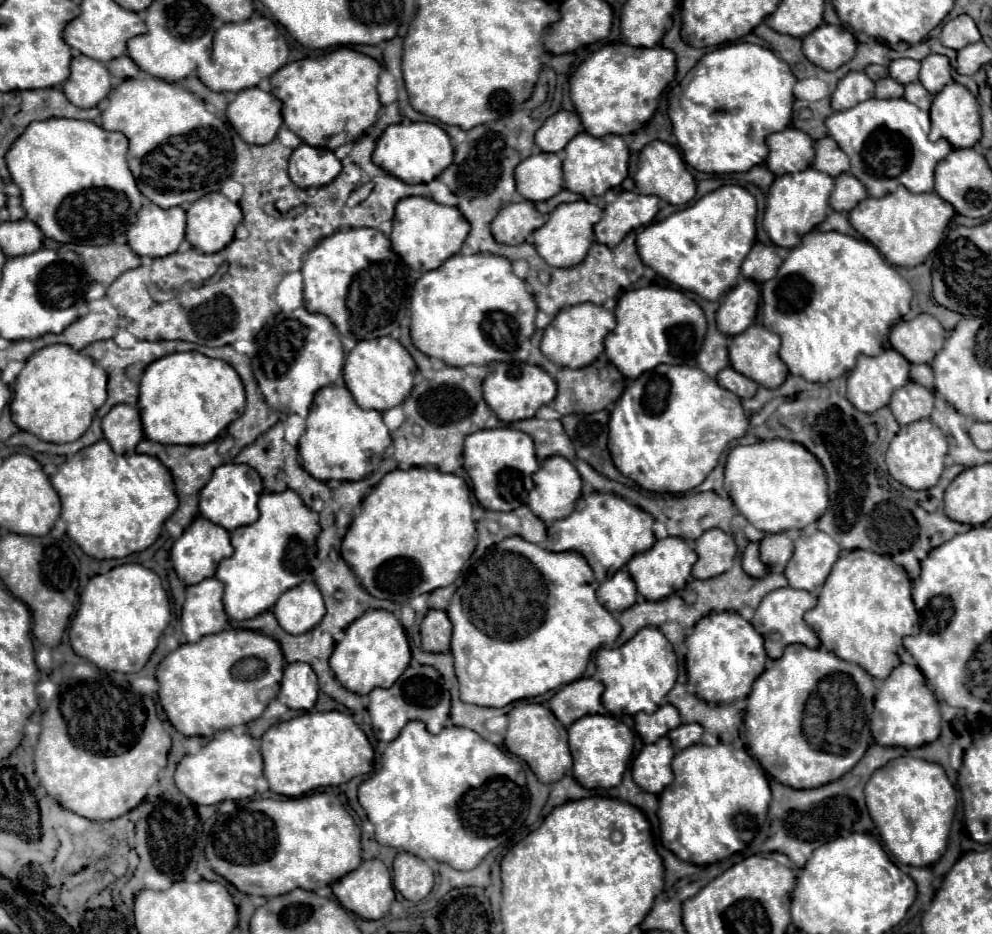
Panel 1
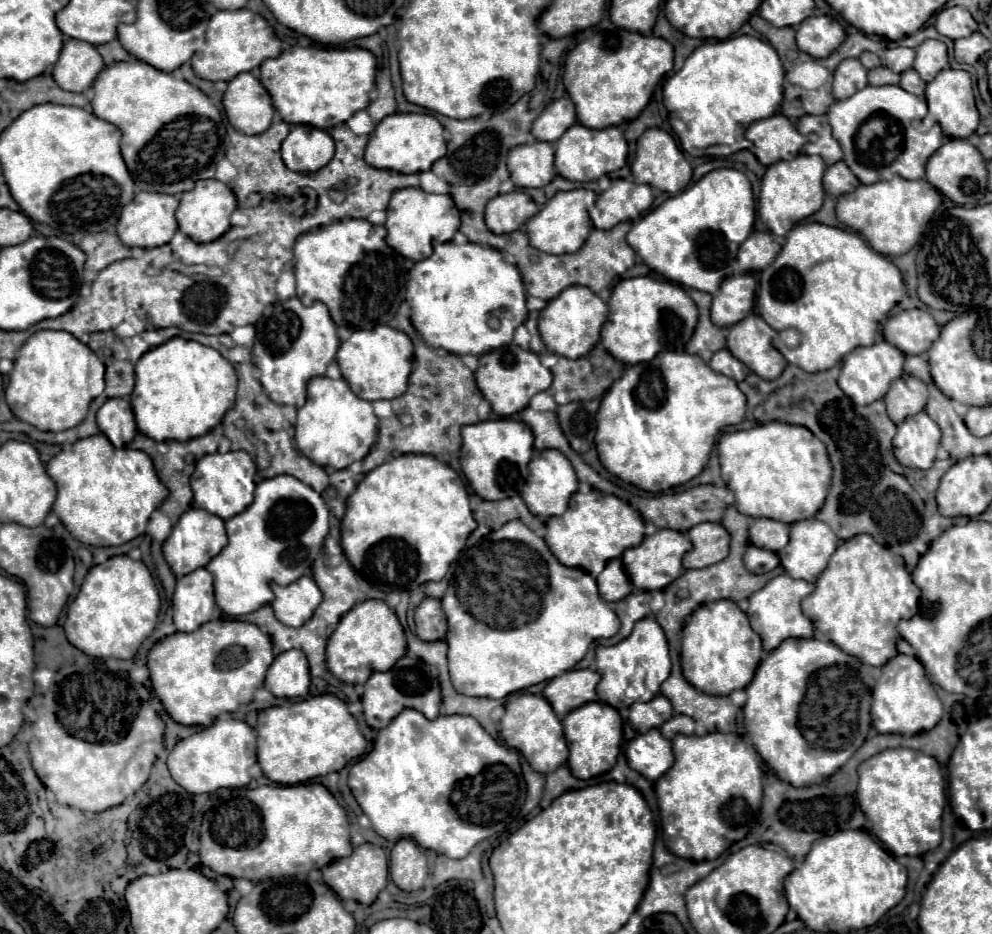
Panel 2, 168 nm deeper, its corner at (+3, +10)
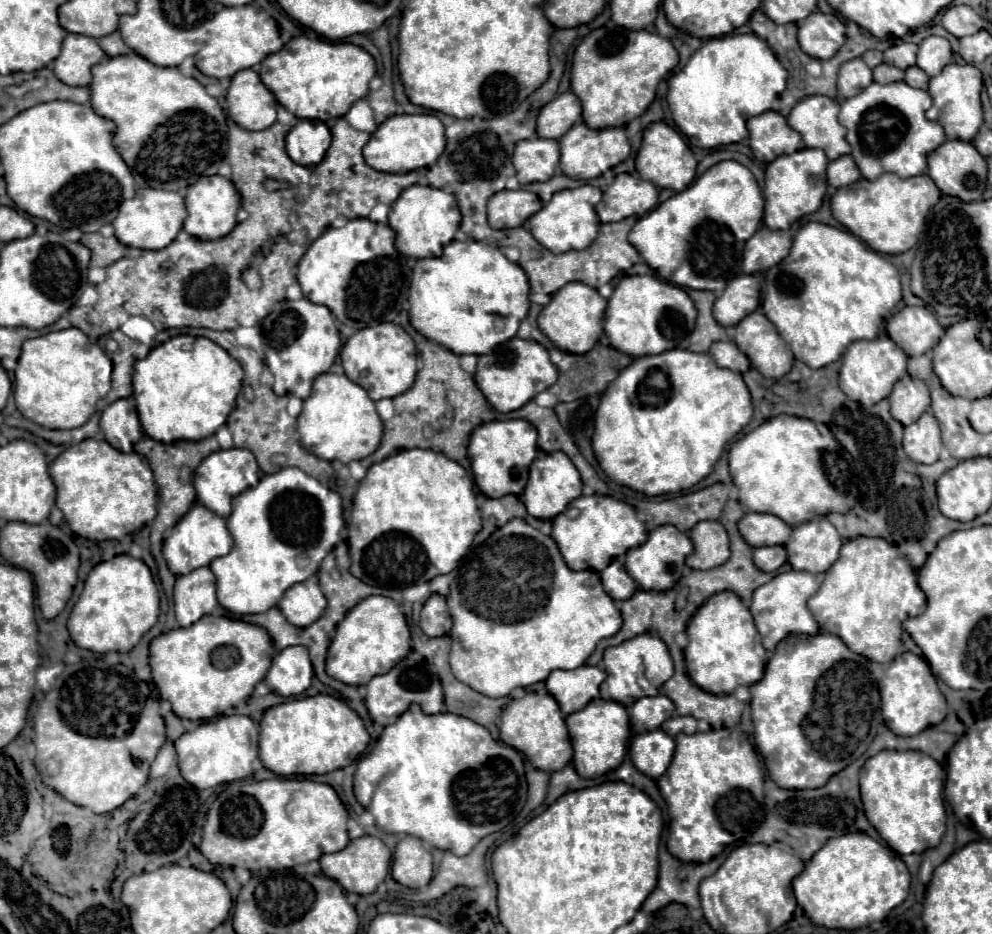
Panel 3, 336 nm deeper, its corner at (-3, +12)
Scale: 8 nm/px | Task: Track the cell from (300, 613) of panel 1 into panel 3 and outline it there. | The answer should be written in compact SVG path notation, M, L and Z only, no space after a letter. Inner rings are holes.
M308 579L298 585L292 585L280 599L278 607L282 609L284 617L292 625L306 627L306 625L312 625L316 619L320 619L320 615L326 607L326 597L324 597L318 581Z

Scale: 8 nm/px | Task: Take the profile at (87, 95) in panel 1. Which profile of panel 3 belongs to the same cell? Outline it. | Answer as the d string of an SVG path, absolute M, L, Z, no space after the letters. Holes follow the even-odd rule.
M68 33L62 43L62 53L54 61L54 75L66 85L88 87L92 81L92 67L104 57L106 53L96 39Z

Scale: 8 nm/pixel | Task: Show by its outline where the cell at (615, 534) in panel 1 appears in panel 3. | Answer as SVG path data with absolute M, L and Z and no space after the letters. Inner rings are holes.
M582 495L552 521L552 537L570 569L592 569L600 573L614 557L620 557L628 549L642 545L642 541L648 537L648 531L632 505L608 495Z

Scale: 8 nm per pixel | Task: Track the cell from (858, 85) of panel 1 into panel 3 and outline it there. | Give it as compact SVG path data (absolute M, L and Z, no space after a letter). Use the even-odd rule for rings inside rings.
M860 57L850 59L840 67L838 73L838 97L840 99L854 97L870 83L872 83L872 69Z

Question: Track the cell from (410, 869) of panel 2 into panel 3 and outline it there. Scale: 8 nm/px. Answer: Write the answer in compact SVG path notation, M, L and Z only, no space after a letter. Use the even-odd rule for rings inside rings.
M406 835L400 839L394 851L392 877L410 889L420 889L430 883L432 877L432 855L426 843L418 837Z

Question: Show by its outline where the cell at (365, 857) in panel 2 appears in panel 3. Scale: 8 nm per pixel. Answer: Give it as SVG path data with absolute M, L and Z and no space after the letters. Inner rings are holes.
M358 837L352 839L350 845L338 853L330 853L330 855L322 855L320 857L320 865L326 877L338 881L348 893L356 893L356 895L370 895L376 891L376 887L386 879L388 869L390 869L390 859L392 853L390 849L384 845L382 839L378 837Z

